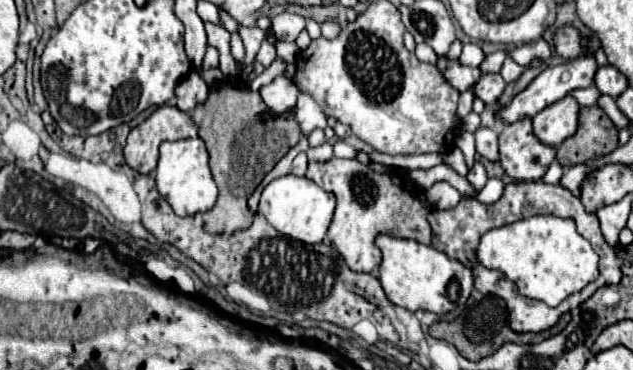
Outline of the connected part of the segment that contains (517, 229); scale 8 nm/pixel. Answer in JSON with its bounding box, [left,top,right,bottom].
[477,215,599,307]

